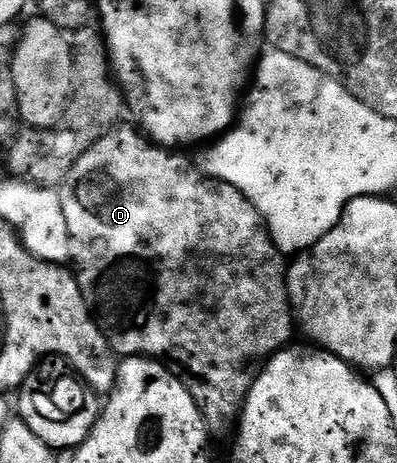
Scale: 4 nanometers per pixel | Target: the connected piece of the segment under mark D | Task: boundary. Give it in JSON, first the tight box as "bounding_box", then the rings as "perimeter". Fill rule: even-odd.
{"bounding_box":[60,124,295,435],"perimeter":[[[118,124],[108,130],[71,168],[67,180],[60,187],[61,207],[63,216],[67,220],[67,232],[71,244],[71,262],[77,265],[75,277],[81,295],[85,297],[85,305],[89,307],[96,323],[105,335],[106,343],[114,355],[122,359],[152,358],[160,362],[174,374],[191,392],[199,412],[205,417],[210,435],[232,435],[237,429],[241,416],[241,409],[245,406],[247,396],[253,387],[253,381],[260,374],[262,366],[280,350],[286,349],[293,338],[295,330],[295,311],[289,300],[289,284],[287,281],[287,258],[281,249],[273,242],[269,227],[265,225],[261,214],[231,184],[211,178],[196,161],[188,158],[188,153],[178,152],[173,148],[158,146],[150,140],[140,129],[132,125]]]}

